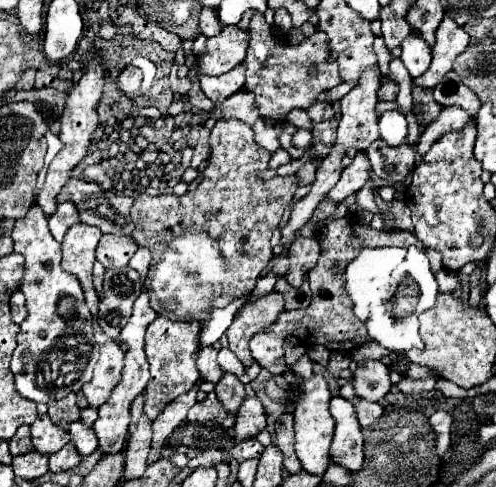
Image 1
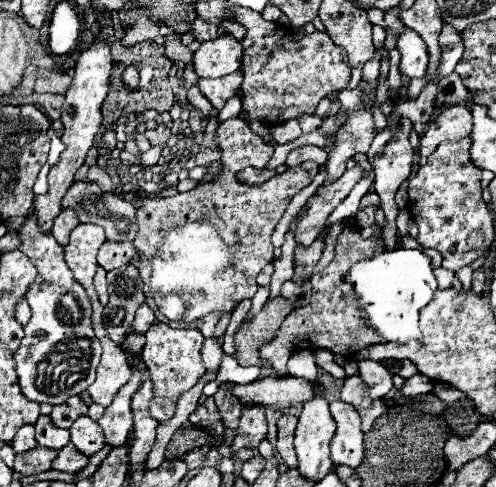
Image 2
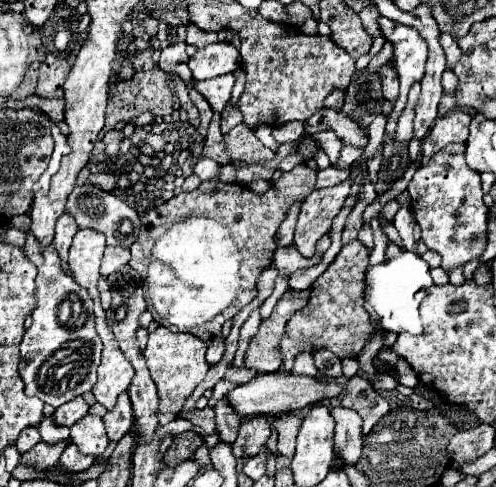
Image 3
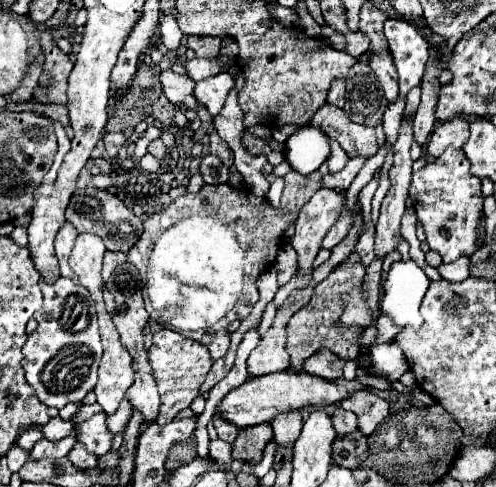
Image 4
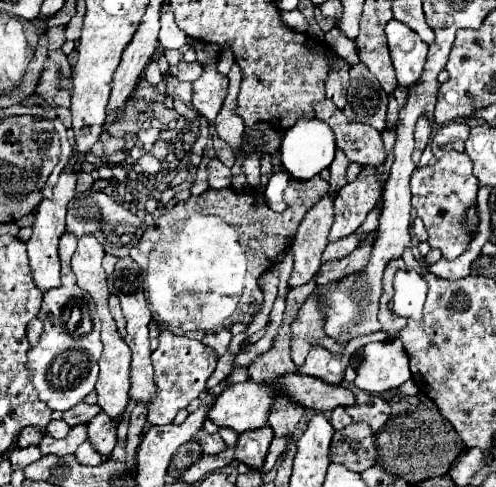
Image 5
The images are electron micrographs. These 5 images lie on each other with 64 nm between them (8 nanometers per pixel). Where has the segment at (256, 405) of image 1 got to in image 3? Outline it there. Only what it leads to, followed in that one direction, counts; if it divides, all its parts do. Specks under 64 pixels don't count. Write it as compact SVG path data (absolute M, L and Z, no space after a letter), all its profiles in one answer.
M256 416L256 420L242 420L236 442L232 444L232 452L236 458L254 456L266 444L270 436L270 422L266 416Z

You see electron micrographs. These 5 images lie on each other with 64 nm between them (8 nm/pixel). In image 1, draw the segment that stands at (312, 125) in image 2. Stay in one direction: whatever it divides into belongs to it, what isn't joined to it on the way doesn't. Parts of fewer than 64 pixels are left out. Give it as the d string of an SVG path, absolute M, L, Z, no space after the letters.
M300 108L292 110L292 112L286 116L286 122L292 124L292 126L296 126L296 128L308 128L308 130L312 130L312 122L310 122L308 114L306 114L304 110L300 110Z

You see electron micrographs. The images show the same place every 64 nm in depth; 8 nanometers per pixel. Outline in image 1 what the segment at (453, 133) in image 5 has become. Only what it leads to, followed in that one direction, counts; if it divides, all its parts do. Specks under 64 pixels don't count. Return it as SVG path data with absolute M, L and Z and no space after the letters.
M450 106L450 108L444 108L440 112L440 116L424 130L424 134L420 136L420 142L418 142L418 152L420 154L426 154L430 144L434 140L438 140L442 134L446 132L452 132L452 130L460 130L468 124L470 116L466 112L462 112L462 108L456 108L456 106Z

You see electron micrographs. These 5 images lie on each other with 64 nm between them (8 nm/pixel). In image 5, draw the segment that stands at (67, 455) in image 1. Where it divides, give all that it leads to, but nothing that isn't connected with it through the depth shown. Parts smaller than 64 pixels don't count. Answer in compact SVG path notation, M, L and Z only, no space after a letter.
M84 442L84 444L80 444L80 448L76 450L76 460L80 462L80 464L84 464L84 466L98 466L100 462L102 462L102 456L88 444L88 442Z

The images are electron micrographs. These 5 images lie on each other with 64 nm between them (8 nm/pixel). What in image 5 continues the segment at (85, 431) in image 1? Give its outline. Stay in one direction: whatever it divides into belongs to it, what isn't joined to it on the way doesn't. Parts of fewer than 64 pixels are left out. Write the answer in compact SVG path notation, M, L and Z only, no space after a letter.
M100 412L88 422L88 442L106 458L116 446L116 428L112 428L110 416Z

